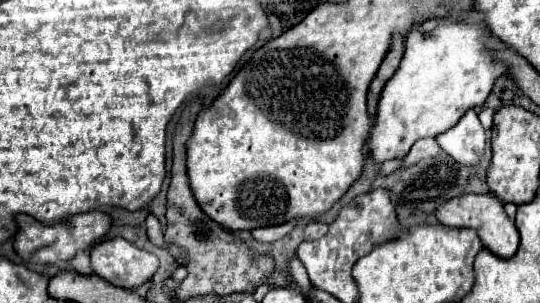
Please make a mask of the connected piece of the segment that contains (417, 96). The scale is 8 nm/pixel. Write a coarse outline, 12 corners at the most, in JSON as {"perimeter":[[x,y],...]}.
{"perimeter":[[442,22],[406,34],[366,146],[406,156],[506,72],[488,28]]}

